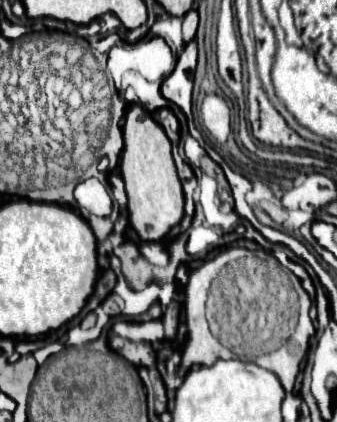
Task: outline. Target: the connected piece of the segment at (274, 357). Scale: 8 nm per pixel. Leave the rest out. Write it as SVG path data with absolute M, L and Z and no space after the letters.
M302 288L300 318L298 318L296 332L278 350L274 350L270 354L264 354L264 356L258 356L258 366L274 372L280 378L286 392L294 390L294 382L296 382L296 376L300 372L300 362L308 354L312 334L316 334L316 328L314 328L314 324L310 320L310 306L312 306L310 296Z

